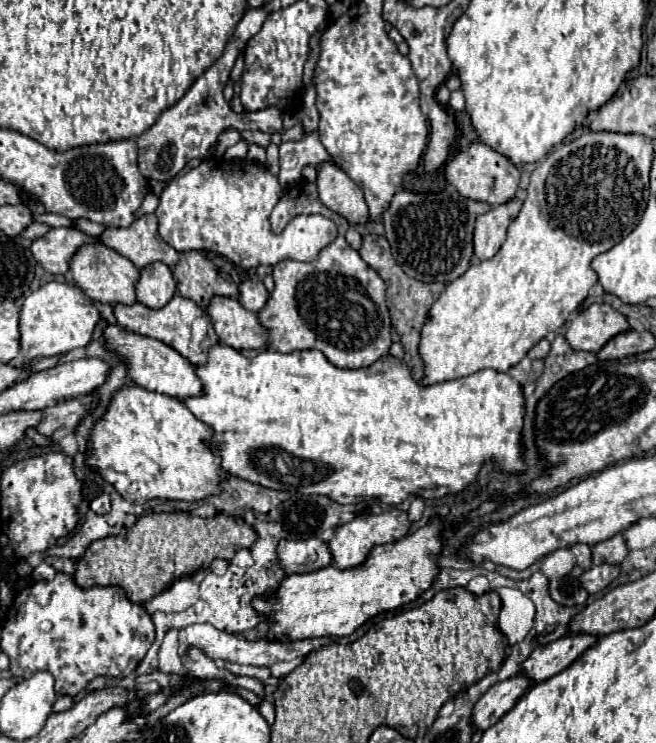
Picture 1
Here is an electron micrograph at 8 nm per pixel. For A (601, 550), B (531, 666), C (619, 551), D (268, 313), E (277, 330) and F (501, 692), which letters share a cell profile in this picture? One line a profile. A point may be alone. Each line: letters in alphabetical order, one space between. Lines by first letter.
A C
B
D E
F

